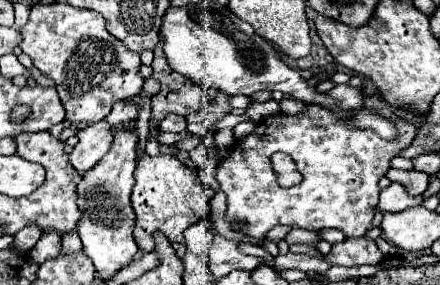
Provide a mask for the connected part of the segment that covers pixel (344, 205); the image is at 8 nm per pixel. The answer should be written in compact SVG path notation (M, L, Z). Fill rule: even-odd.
M366 98L364 108L394 118L398 130L402 130L402 138L398 138L398 142L386 142L368 130L350 130L348 126L342 126L334 114L320 106L306 106L306 110L298 114L280 112L268 116L254 132L238 140L230 156L224 158L216 170L218 184L228 196L228 224L252 240L264 240L278 224L308 230L338 228L346 236L364 236L372 228L380 176L390 168L390 160L416 136L416 128L396 118L390 106L382 104L378 98ZM274 152L292 156L302 174L300 184L292 188L282 188L278 184L270 162Z

